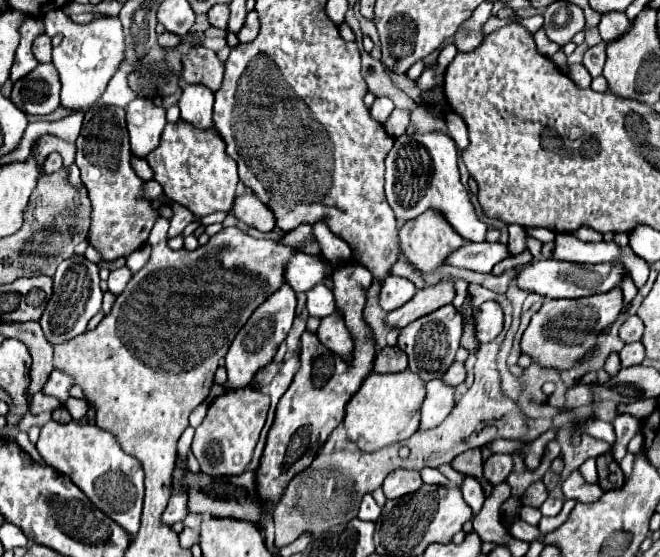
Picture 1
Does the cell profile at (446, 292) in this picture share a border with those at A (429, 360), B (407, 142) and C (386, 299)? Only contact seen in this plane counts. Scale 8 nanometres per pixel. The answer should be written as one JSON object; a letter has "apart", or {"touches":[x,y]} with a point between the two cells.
{"A":{"touches":[425,315]},"B":"apart","C":{"touches":[404,302]}}

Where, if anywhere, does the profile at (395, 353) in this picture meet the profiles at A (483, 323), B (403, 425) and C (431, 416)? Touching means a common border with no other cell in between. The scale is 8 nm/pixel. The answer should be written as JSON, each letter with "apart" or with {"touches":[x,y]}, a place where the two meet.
{"A":"apart","B":{"touches":[389,373]},"C":"apart"}

